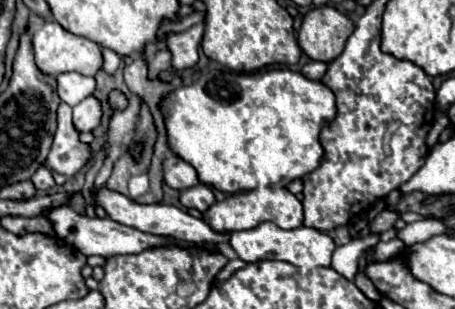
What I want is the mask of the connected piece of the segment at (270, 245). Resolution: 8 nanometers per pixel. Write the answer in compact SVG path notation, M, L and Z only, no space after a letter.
M262 222L260 226L252 230L242 230L242 232L230 232L230 246L236 250L238 258L244 262L260 262L260 260L284 260L290 262L298 268L324 268L330 266L330 256L336 248L334 240L318 230L300 226L294 230L282 230L272 222Z

